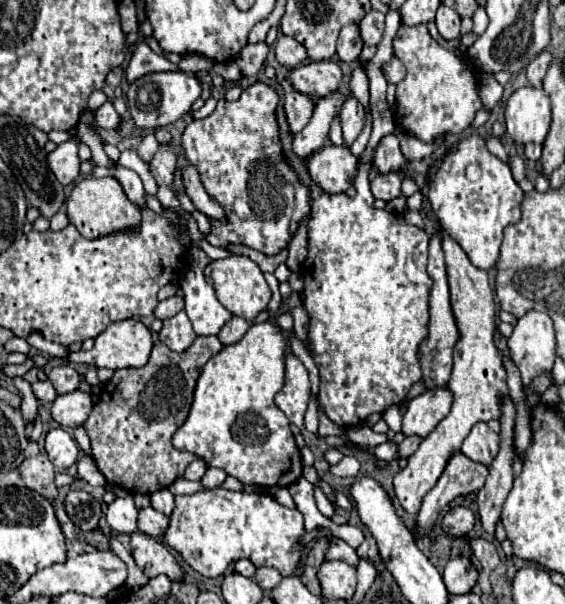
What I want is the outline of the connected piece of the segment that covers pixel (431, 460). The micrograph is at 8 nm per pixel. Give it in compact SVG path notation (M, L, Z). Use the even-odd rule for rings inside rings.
M427 209L425 213L433 219L433 225L441 233L449 289L451 289L451 307L453 307L453 313L457 319L461 339L455 345L453 373L449 379L449 391L453 395L451 411L431 431L431 435L421 441L419 449L409 457L407 467L401 469L393 479L395 495L407 513L417 513L421 509L425 493L437 483L447 461L461 451L461 443L469 435L471 427L479 421L501 419L501 395L509 395L509 387L505 383L507 375L505 375L501 357L497 353L497 347L493 343L495 303L493 303L493 291L489 287L489 275L487 275L487 271L481 271L475 265L471 265L471 261L469 261L467 253L461 249L461 245L455 239L451 239L451 235L441 227L433 209Z

